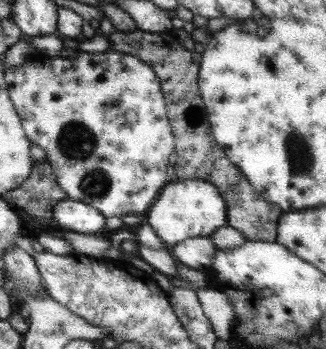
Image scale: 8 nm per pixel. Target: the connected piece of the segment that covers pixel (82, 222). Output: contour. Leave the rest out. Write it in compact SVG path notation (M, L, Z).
M68 197L54 207L53 219L57 229L95 234L106 227L107 218L96 207Z

